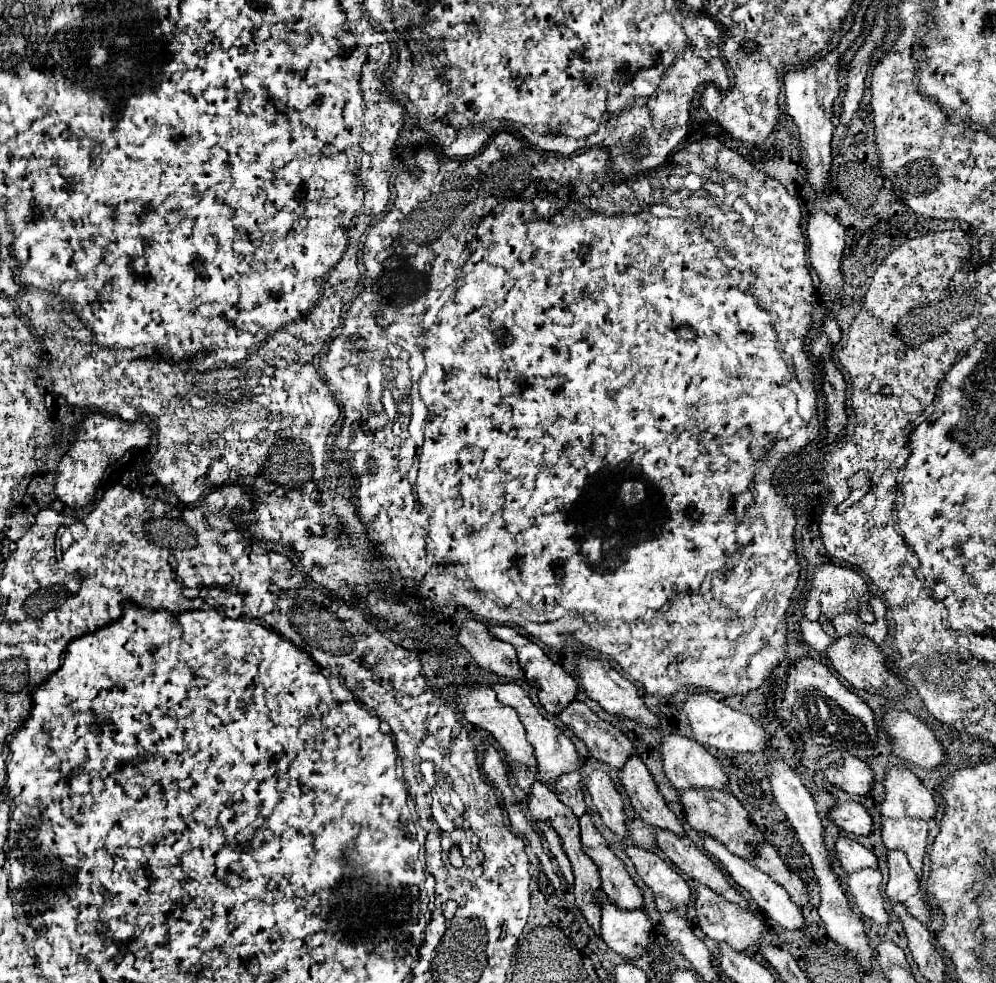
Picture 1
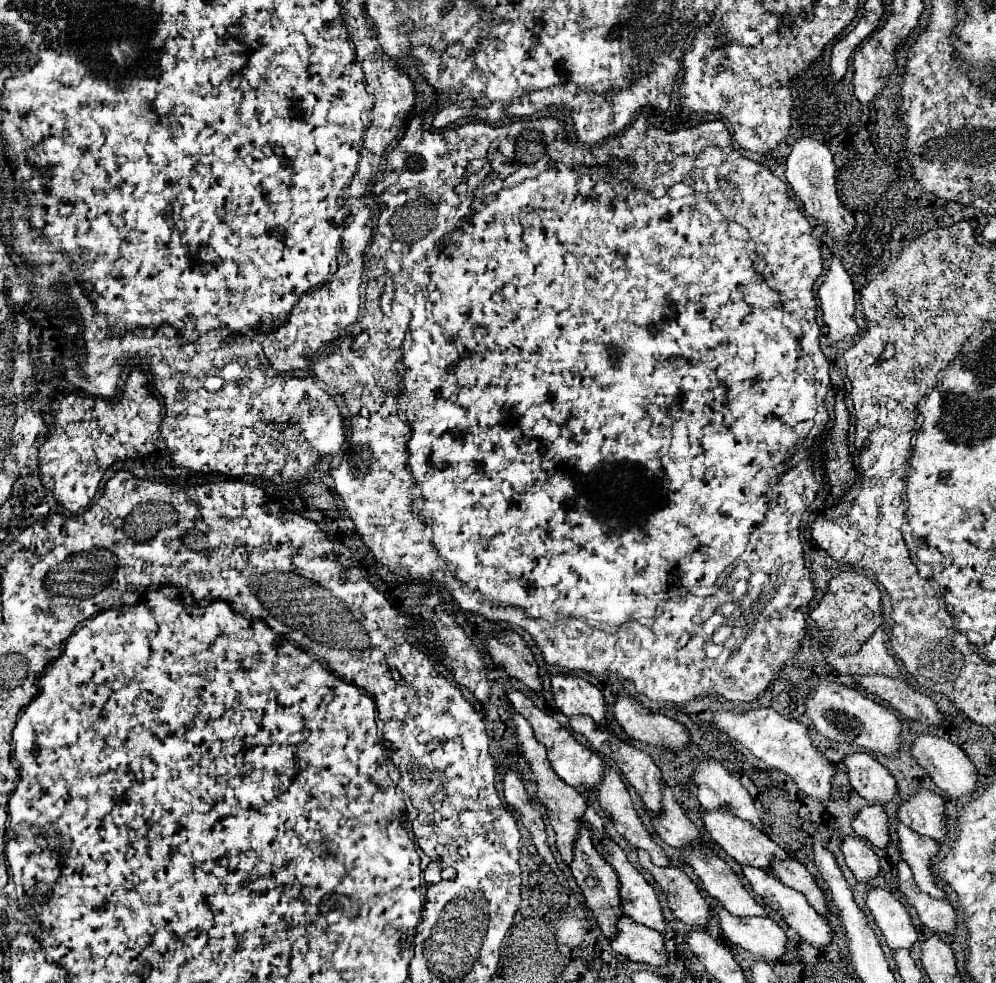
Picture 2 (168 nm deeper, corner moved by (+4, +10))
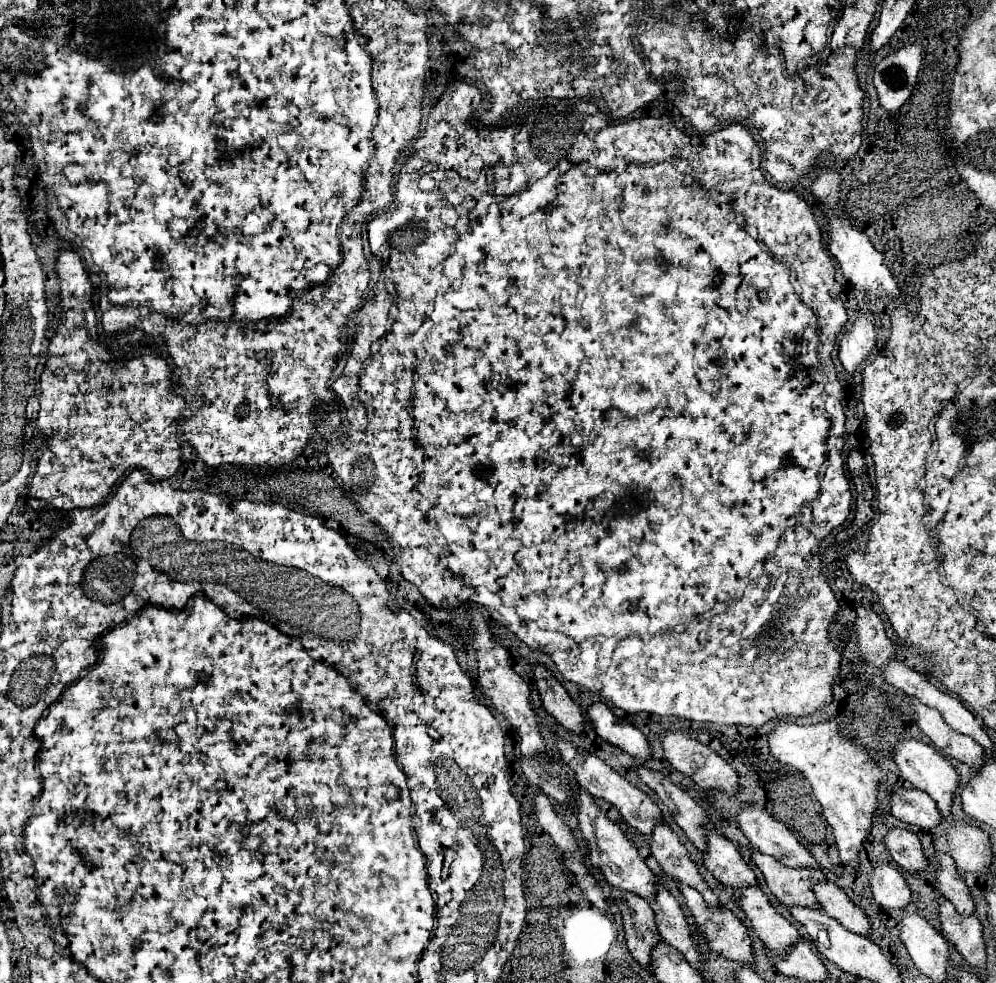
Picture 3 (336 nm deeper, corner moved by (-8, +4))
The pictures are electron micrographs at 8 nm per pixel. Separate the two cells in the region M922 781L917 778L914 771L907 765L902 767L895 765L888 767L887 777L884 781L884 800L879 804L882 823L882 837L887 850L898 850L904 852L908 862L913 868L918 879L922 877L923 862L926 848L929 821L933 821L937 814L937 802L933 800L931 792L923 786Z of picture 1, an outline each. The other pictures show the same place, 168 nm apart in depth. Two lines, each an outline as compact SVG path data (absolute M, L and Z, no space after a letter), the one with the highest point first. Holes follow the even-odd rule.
M909 766L888 767L884 781L885 798L879 804L881 817L900 819L914 816L926 820L927 823L933 821L938 804L923 785Z
M914 816L900 819L881 817L882 837L887 850L904 852L918 879L922 877L927 837L930 835L926 820Z

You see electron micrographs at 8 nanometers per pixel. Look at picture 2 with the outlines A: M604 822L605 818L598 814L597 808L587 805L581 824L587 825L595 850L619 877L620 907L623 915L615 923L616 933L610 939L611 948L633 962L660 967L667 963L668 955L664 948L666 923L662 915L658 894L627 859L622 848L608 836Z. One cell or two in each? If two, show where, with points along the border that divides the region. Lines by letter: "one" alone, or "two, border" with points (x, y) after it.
A: two, border (623, 915), (628, 915), (639, 923), (653, 927), (663, 935)

